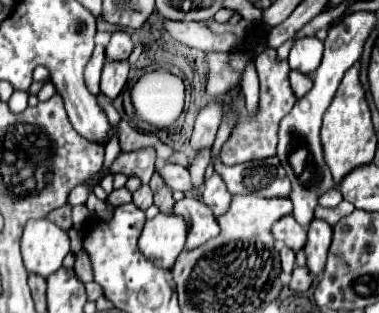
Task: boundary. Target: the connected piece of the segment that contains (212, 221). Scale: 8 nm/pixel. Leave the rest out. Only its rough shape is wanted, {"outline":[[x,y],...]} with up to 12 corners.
{"outline":[[186,196],[174,212],[188,220],[188,250],[220,232],[216,216]]}

